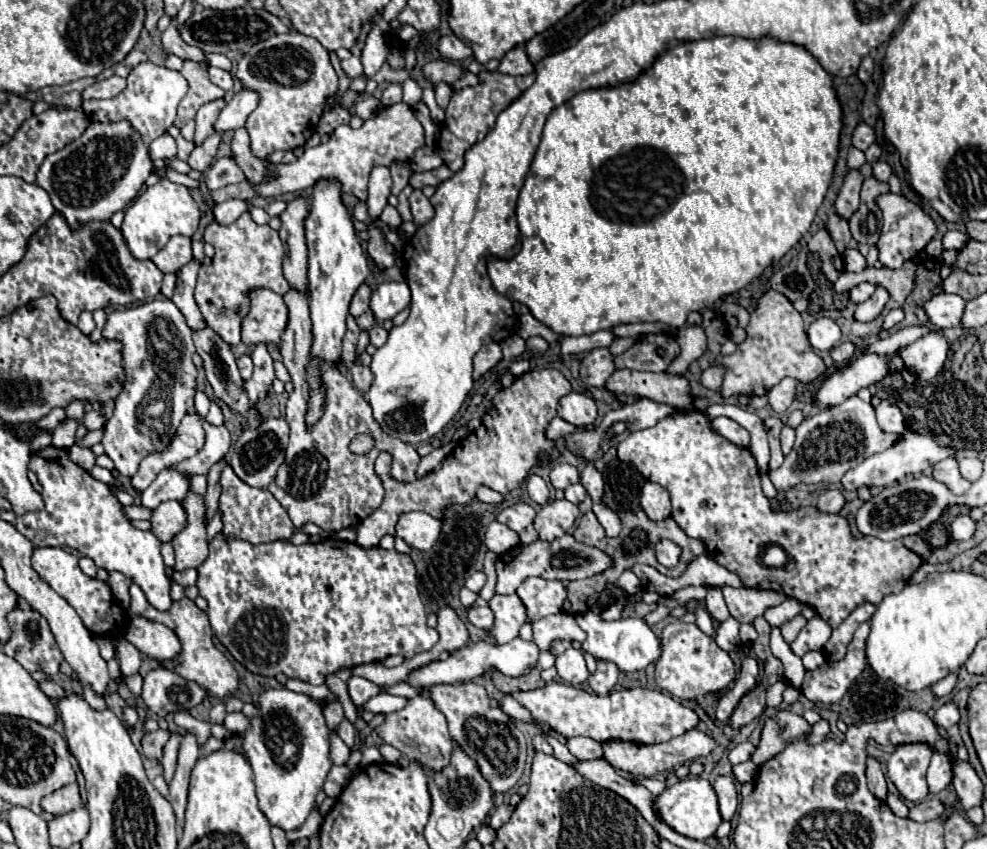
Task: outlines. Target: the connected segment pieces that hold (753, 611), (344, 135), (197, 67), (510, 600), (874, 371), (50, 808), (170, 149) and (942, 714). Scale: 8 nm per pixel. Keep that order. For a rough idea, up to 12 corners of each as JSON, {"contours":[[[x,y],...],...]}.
{"contours":[[[725,586],[731,616],[751,624],[785,600],[773,590]],[[405,102],[359,130],[337,126],[293,164],[271,168],[259,196],[337,178],[367,200],[369,172],[409,162],[425,146]],[[185,62],[181,74],[189,92],[179,104],[175,126],[183,128],[197,110],[221,96],[207,64]],[[495,594],[489,608],[495,614],[491,636],[511,642],[529,622],[517,594]],[[863,354],[833,372],[813,404],[833,408],[889,374],[889,358]],[[77,782],[51,792],[41,808],[55,816],[81,804]],[[159,136],[149,144],[153,160],[177,156],[175,138]],[[953,702],[939,706],[935,724],[955,726],[961,712]]]}

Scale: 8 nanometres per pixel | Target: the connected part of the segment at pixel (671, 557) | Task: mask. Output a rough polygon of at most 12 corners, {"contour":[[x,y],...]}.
{"contour":[[671,540],[655,544],[655,556],[665,568],[675,568],[681,548]]}

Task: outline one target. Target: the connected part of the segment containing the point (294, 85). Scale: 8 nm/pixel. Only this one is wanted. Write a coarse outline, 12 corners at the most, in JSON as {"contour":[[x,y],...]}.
{"contour":[[301,32],[253,44],[235,74],[261,94],[255,156],[303,146],[337,74]]}

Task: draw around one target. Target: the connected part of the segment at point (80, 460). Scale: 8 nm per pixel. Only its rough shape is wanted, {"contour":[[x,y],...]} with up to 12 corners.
{"contour":[[69,448],[69,456],[75,464],[87,472],[95,466],[97,456],[91,448]]}

